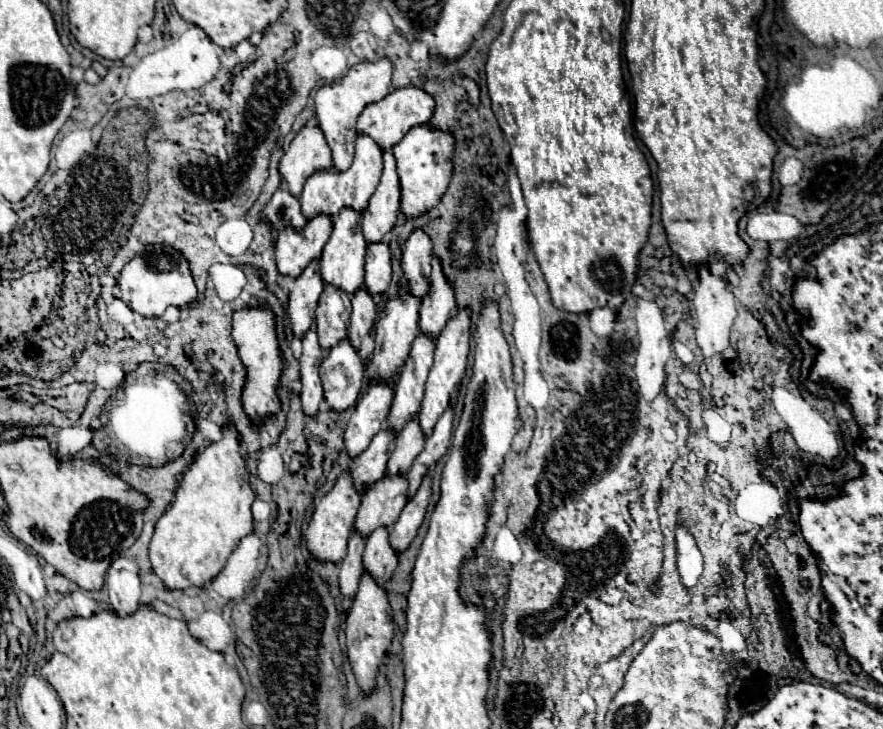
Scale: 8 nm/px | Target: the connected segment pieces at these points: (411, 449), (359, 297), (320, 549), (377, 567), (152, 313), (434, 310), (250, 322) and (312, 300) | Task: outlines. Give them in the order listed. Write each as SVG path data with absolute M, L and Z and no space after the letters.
M413 417L413 421L407 421L405 429L401 429L401 433L397 435L395 451L387 463L387 473L407 473L413 459L421 453L423 445L425 445L425 435L421 433L417 417Z
M365 287L357 289L357 293L351 297L351 301L353 301L353 311L351 311L349 341L359 349L361 337L365 337L371 331L371 327L375 325L377 305Z
M343 471L339 475L335 487L317 503L315 513L313 513L309 527L307 527L307 533L305 533L307 547L317 559L339 563L345 557L347 539L349 539L351 529L353 529L353 521L355 521L355 515L357 515L357 509L361 503L361 495L363 495L363 489L357 489L353 485L353 477L349 471Z
M377 527L369 539L363 553L363 567L369 571L379 585L385 585L391 579L391 573L397 567L397 551L389 543L389 529Z
M147 245L143 253L135 255L123 267L117 285L121 289L121 301L145 317L157 317L169 305L185 307L197 299L197 287L187 259L181 251L167 245Z
M437 255L433 257L431 265L433 265L433 273L429 279L429 293L421 301L419 323L421 323L423 333L429 333L433 339L437 339L447 319L457 311L457 303L455 303L455 291L449 279L445 277L441 259Z
M267 303L259 305L257 309L233 311L231 337L237 345L243 365L247 369L245 389L241 391L241 403L245 405L245 413L249 413L249 417L253 417L253 421L257 421L257 417L271 417L281 411L281 401L279 401L277 389L279 389L279 377L285 369L285 359L279 349L279 339L277 339L275 329L277 329L275 313Z
M315 259L295 279L293 289L289 291L289 317L293 333L297 337L303 337L305 331L311 327L321 291L323 291L323 281L319 273L319 261Z

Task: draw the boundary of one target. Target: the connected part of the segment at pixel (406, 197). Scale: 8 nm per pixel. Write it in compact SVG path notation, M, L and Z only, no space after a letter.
M427 123L409 129L409 133L397 145L393 145L397 173L401 179L401 213L405 217L417 217L439 203L441 195L445 193L451 181L453 153L455 153L453 131L443 131Z

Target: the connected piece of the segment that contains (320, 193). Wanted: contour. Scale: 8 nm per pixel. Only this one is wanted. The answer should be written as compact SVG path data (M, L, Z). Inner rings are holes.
M359 133L355 141L355 159L347 171L337 171L337 169L321 169L321 173L313 173L309 181L303 187L301 193L301 211L305 219L315 217L317 213L327 213L327 215L337 215L339 209L343 207L353 207L357 211L363 211L367 207L369 197L373 195L375 187L379 185L383 173L383 151L381 147L367 135Z

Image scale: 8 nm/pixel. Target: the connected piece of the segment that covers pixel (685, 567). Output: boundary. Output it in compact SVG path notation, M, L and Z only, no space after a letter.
M681 521L675 527L675 547L677 547L677 573L685 589L693 589L703 575L703 555L697 547L695 537L689 527Z

